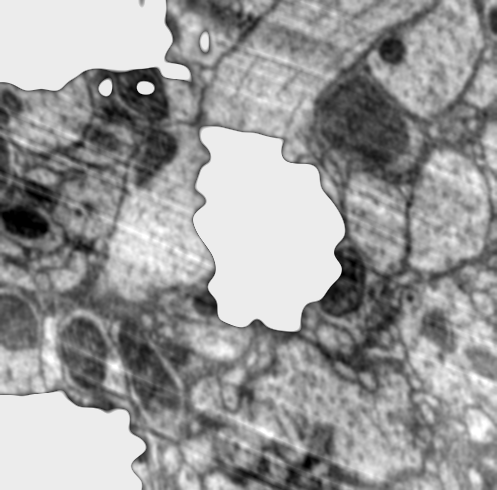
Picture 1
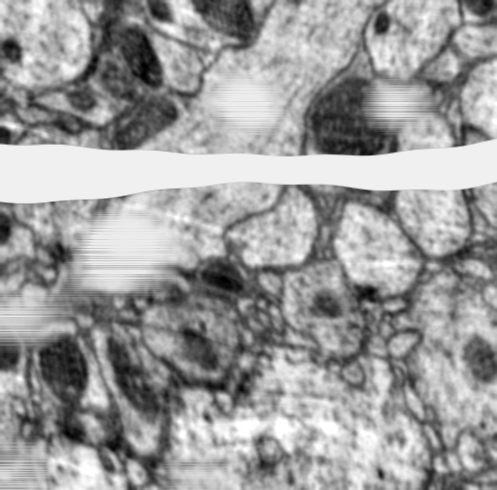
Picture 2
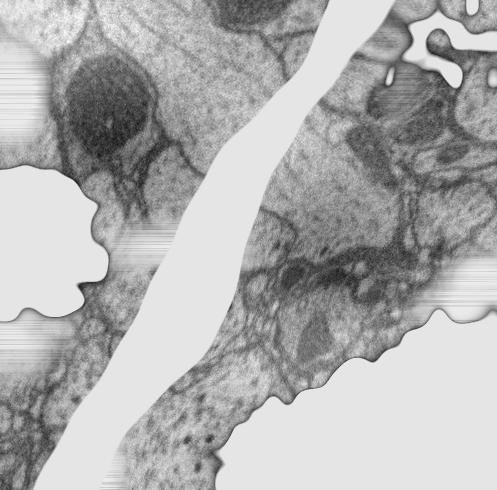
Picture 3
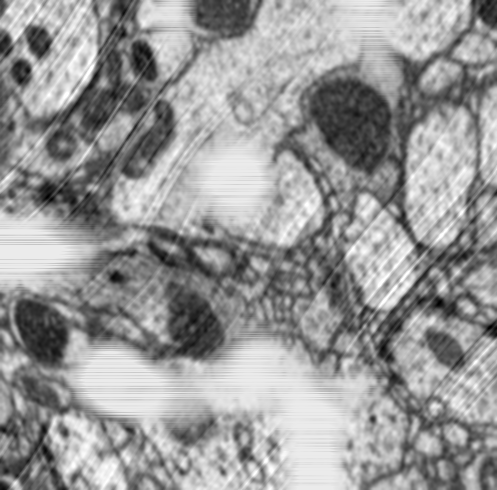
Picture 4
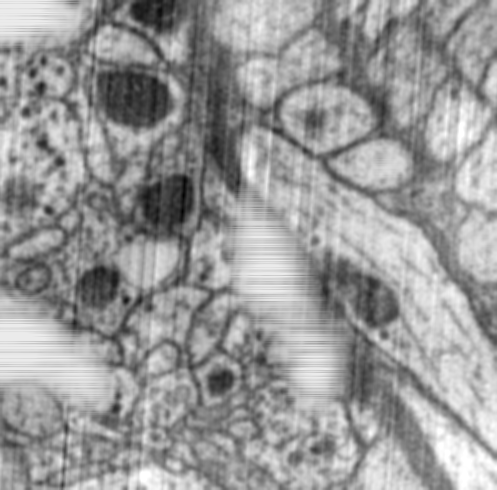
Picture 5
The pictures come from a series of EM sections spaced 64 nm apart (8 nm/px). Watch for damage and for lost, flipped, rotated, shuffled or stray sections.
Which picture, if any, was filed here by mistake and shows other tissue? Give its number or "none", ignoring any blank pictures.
5

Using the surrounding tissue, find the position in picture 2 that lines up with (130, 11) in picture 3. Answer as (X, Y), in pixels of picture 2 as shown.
(328, 35)

